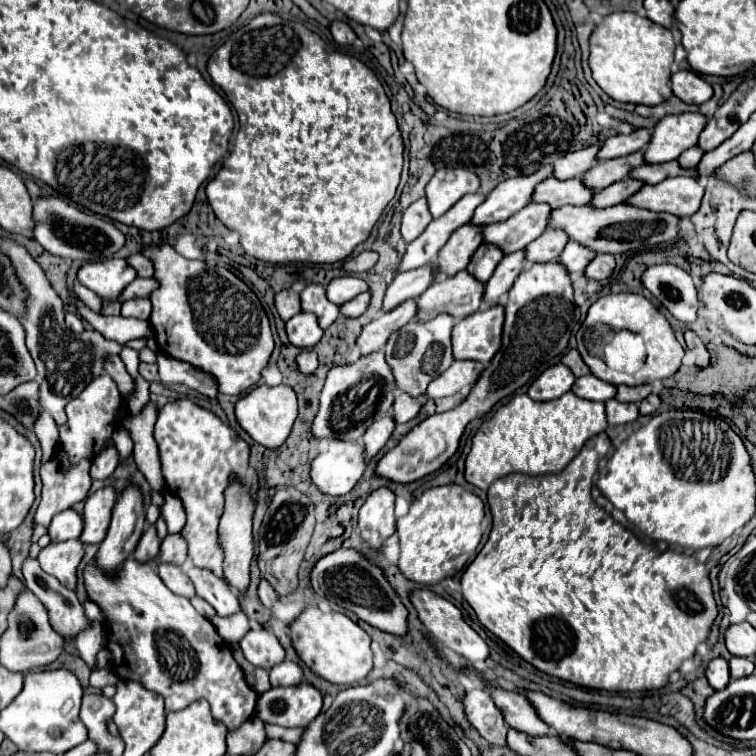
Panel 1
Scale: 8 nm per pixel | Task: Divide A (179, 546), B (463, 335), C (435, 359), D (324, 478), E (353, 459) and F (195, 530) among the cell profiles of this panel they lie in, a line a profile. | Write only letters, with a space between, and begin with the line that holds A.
A
B
C
D E
F

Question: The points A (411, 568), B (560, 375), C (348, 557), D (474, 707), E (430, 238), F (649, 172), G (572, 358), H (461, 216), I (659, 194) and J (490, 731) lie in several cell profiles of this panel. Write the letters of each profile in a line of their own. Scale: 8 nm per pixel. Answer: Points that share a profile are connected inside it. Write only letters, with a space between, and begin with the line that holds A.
A
B
C
D J
E H
F
G
I

